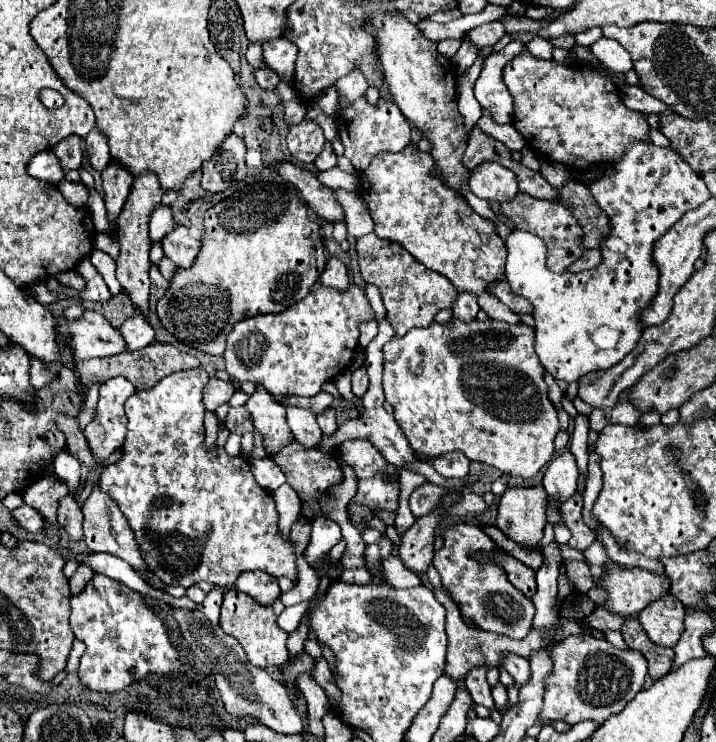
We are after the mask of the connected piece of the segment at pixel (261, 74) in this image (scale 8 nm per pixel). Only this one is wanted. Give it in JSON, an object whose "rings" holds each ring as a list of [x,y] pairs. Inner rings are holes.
{"rings":[[[269,67],[259,68],[255,70],[255,78],[260,85],[265,90],[274,91],[277,84],[280,82],[280,78],[274,71]]]}

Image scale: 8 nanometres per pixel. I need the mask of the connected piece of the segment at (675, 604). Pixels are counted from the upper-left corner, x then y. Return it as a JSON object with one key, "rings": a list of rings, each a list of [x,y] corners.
{"rings":[[[666,595],[654,603],[650,603],[640,615],[648,637],[660,647],[674,647],[684,631],[684,605],[674,595]]]}

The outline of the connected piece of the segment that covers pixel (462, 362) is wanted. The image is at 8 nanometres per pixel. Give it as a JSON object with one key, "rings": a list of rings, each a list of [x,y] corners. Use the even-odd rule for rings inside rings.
{"rings":[[[452,319],[448,325],[432,323],[430,327],[414,327],[410,329],[402,339],[390,339],[384,347],[384,375],[382,375],[384,395],[386,401],[394,407],[394,419],[404,431],[406,439],[414,447],[414,451],[426,455],[426,457],[440,457],[450,451],[462,451],[472,461],[482,461],[488,465],[494,465],[502,473],[512,473],[520,477],[534,477],[552,457],[554,457],[554,439],[560,431],[560,421],[556,415],[556,407],[548,399],[548,387],[544,383],[544,367],[538,361],[538,355],[534,353],[534,329],[524,323],[502,323],[502,321],[474,321],[474,323],[462,323],[458,319]]]}

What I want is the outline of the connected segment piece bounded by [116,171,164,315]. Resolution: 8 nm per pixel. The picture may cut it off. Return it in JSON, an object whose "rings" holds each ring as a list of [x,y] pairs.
{"rings":[[[144,171],[142,175],[138,175],[132,183],[130,195],[122,207],[122,213],[118,215],[118,243],[120,243],[120,255],[116,259],[116,277],[122,285],[124,291],[130,293],[132,303],[144,313],[148,315],[148,289],[150,289],[150,279],[148,279],[148,269],[150,269],[150,237],[148,237],[148,223],[150,223],[150,213],[154,211],[154,207],[158,207],[162,203],[162,195],[164,189],[160,187],[158,175],[154,171]]]}

